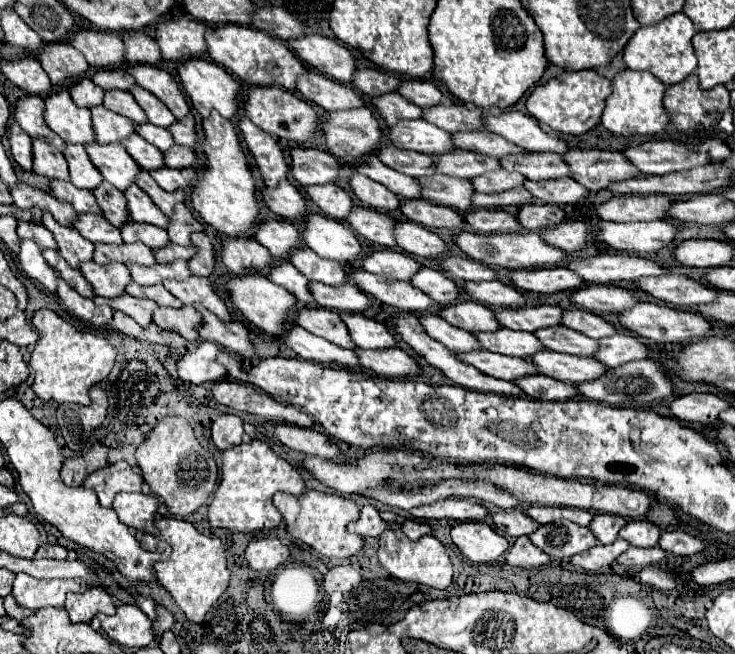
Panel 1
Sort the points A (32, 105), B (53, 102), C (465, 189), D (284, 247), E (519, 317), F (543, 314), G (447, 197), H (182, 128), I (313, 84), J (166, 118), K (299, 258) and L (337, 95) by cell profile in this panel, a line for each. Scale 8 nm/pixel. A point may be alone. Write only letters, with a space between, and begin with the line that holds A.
A
B
C G
D
E F
H
I L
J
K

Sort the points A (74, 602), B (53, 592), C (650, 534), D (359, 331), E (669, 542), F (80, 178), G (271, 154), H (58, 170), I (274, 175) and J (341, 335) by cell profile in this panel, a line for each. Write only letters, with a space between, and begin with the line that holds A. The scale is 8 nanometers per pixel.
A
B
C
D
E
F
G I
H
J

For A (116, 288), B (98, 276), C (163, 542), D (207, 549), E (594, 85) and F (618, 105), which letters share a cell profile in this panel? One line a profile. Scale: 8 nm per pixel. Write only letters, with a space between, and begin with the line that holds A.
A B
C D
E
F

